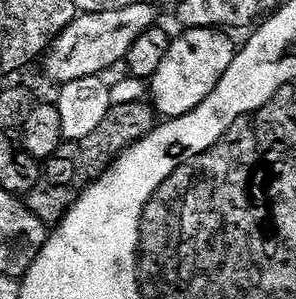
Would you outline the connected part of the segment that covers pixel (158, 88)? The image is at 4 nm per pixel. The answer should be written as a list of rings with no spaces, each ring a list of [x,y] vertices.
[[[186,28],[182,36],[172,41],[167,50],[167,58],[155,70],[147,92],[151,104],[162,117],[182,116],[195,110],[208,98],[211,90],[219,86],[219,78],[227,74],[227,66],[231,66],[235,55],[235,44],[228,31],[216,28]]]

